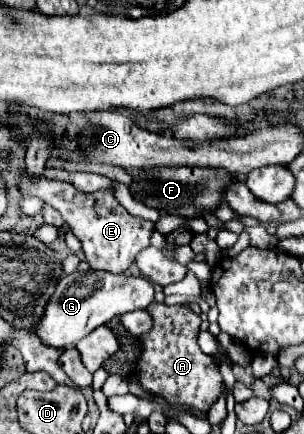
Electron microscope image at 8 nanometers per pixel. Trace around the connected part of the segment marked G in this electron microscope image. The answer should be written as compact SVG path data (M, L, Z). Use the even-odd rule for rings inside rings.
M72 272L58 280L44 314L34 324L32 332L44 346L52 348L74 348L84 336L98 326L106 324L114 316L148 308L154 302L154 286L142 276L112 276L110 272Z

